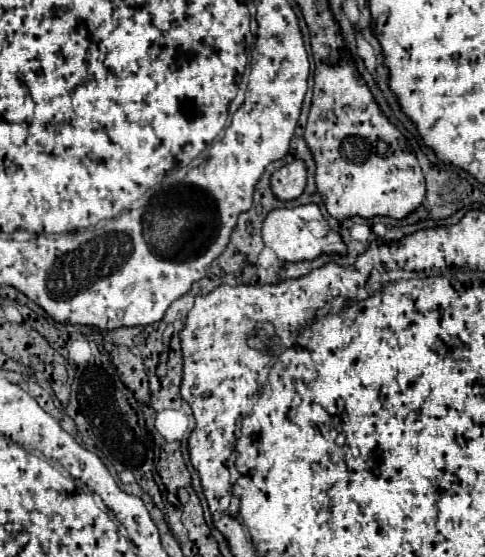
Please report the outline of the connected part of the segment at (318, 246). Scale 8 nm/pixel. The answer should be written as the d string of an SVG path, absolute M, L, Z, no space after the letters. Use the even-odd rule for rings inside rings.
M305 204L295 208L275 208L263 220L263 242L271 248L279 260L299 262L299 260L315 260L319 254L345 254L345 244L341 236L329 228L327 220L321 216L317 204Z

